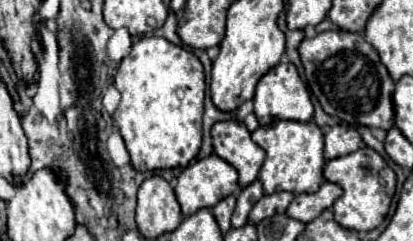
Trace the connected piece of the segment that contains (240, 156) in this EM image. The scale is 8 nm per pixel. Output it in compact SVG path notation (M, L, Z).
M240 119L214 123L212 141L214 153L238 171L242 187L250 185L258 177L266 153L252 141L250 131Z

